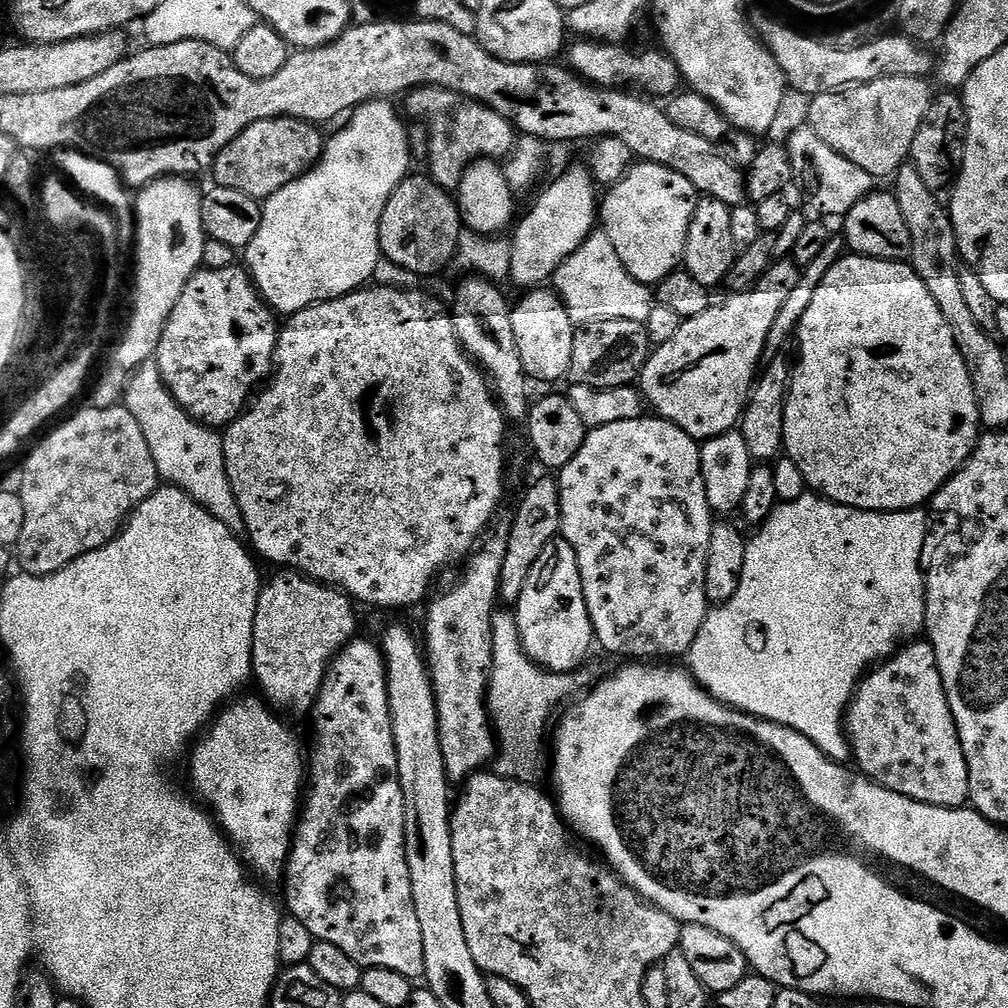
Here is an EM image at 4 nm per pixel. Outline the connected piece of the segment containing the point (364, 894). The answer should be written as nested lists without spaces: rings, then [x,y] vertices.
[[[357,638],[351,640],[343,650],[339,652],[332,663],[328,665],[328,673],[324,676],[324,681],[320,687],[320,692],[316,695],[316,703],[312,706],[310,721],[312,720],[312,756],[306,760],[306,795],[302,800],[302,807],[298,813],[295,829],[292,833],[292,846],[288,849],[288,863],[284,865],[284,875],[282,885],[284,884],[284,900],[288,903],[291,919],[302,922],[306,930],[310,930],[313,941],[330,942],[330,946],[338,946],[338,950],[350,954],[354,962],[358,962],[361,968],[381,968],[382,970],[395,970],[396,973],[402,974],[408,980],[416,982],[424,974],[424,951],[422,950],[422,929],[418,927],[418,914],[414,914],[414,894],[410,894],[410,866],[406,866],[406,842],[404,841],[404,803],[402,802],[402,790],[400,789],[400,779],[398,778],[398,758],[396,757],[396,747],[394,746],[394,734],[392,733],[392,719],[390,718],[390,702],[388,701],[388,683],[386,682],[386,666],[384,665],[384,654],[379,647],[376,648],[368,640]]]

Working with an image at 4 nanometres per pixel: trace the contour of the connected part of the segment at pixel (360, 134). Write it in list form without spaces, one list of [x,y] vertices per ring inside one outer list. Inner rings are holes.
[[[377,98],[368,101],[367,104],[361,104],[359,108],[355,109],[347,117],[347,120],[349,120],[345,128],[340,128],[332,137],[330,135],[327,137],[324,152],[311,170],[304,172],[294,182],[282,186],[282,190],[278,190],[274,195],[263,201],[260,209],[258,234],[254,234],[254,238],[250,238],[248,247],[243,249],[242,264],[243,267],[247,268],[248,275],[251,276],[253,284],[256,285],[256,291],[260,293],[260,299],[266,301],[269,308],[281,317],[291,318],[295,312],[306,310],[311,304],[321,304],[324,300],[333,300],[339,296],[355,292],[357,288],[365,287],[372,280],[374,266],[378,266],[378,262],[382,258],[380,251],[380,219],[382,218],[382,210],[386,210],[386,202],[390,202],[390,194],[394,194],[396,187],[410,174],[408,164],[411,165],[413,163],[412,154],[408,150],[408,128],[406,123],[404,124],[405,117],[403,115],[400,117],[392,104],[395,103],[389,102],[384,98]]]

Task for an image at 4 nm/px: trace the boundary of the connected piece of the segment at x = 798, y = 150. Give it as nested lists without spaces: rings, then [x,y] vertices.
[[[802,127],[790,134],[786,143],[790,154],[790,164],[792,166],[792,179],[795,187],[802,193],[803,199],[808,200],[821,212],[821,217],[836,216],[842,218],[862,198],[866,198],[868,193],[873,191],[874,177],[866,174],[862,166],[854,166],[850,158],[838,154],[818,134],[810,127]]]

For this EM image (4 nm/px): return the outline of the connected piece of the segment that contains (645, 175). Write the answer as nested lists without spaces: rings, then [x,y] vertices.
[[[637,163],[634,170],[629,171],[627,177],[620,181],[619,185],[611,189],[612,196],[603,197],[602,200],[602,230],[612,238],[614,242],[614,250],[620,252],[622,258],[622,266],[628,268],[628,273],[635,276],[638,282],[655,286],[660,283],[661,276],[669,276],[672,272],[677,271],[678,262],[684,258],[684,236],[690,232],[690,218],[692,217],[692,209],[694,207],[694,189],[690,182],[686,182],[682,178],[682,174],[670,172],[666,166],[658,166],[657,164]]]

